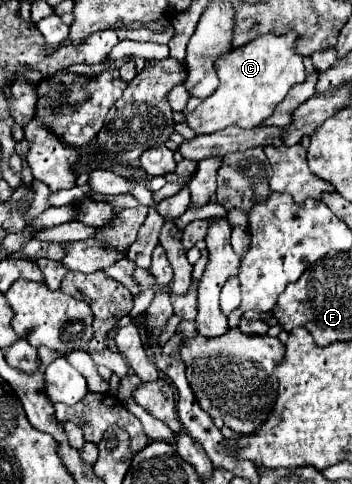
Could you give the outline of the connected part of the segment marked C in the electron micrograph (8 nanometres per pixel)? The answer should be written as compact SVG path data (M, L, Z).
M287 32L283 36L265 34L249 42L245 48L239 48L233 54L217 60L215 68L221 84L191 114L187 114L187 126L197 136L201 136L219 132L227 126L255 128L263 124L273 114L275 106L287 96L287 92L295 84L301 84L307 76L303 68L303 58L297 52L293 52L295 38L297 36L293 36L293 32Z

